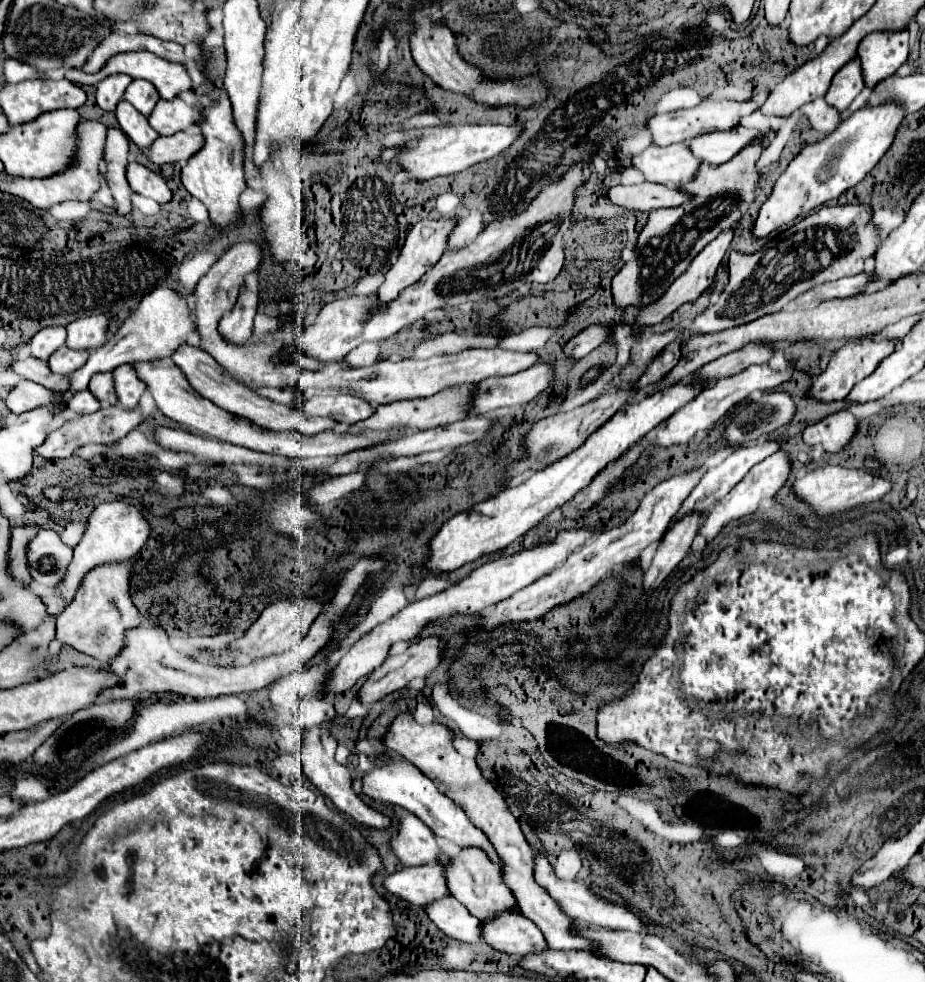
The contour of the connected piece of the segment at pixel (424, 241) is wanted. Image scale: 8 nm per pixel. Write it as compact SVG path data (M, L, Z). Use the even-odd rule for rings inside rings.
M422 220L418 222L410 232L408 232L408 238L406 238L406 244L404 248L400 250L400 256L398 256L398 262L392 264L392 268L386 272L386 278L384 282L378 286L376 290L376 296L378 296L378 304L380 306L386 306L390 302L394 302L400 292L408 286L412 286L414 282L418 282L442 256L444 252L444 244L446 244L446 238L450 234L450 230L454 228L454 220Z

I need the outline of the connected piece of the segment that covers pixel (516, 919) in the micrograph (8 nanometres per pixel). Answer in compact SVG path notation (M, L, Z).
M508 908L490 920L482 920L482 940L498 952L510 956L524 956L546 948L542 932L520 910Z

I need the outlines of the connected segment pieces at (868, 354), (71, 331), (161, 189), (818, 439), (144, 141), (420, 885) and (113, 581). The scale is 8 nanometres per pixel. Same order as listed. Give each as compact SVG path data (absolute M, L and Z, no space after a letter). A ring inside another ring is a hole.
M894 338L894 340L880 340L880 342L868 340L868 342L862 342L862 344L856 344L856 342L846 344L842 350L838 350L834 354L834 358L828 362L826 370L812 380L812 386L810 386L810 390L808 390L806 396L812 398L812 400L818 400L818 402L844 400L856 382L860 382L866 376L870 376L876 370L878 362L882 358L886 358L888 354L892 354L896 342L898 342L898 338Z
M88 316L84 320L76 320L66 326L68 338L66 346L72 350L90 350L94 352L96 348L106 344L106 316Z
M130 162L126 166L126 178L128 178L128 184L134 192L146 196L146 198L152 198L160 204L168 202L172 198L172 192L166 184L164 178L160 178L158 174L154 174L150 168L142 166L142 164L136 164L136 162Z
M840 410L830 416L824 416L816 424L806 426L802 438L808 446L822 444L826 452L838 452L848 444L848 440L856 432L856 424L856 418L848 410Z
M120 100L120 104L116 106L116 118L120 122L122 132L140 148L148 148L150 140L154 140L158 136L158 132L154 132L146 120L144 114L140 114L132 104L128 104L126 100Z
M424 864L424 866L408 866L394 874L388 874L382 886L398 896L400 900L424 906L440 896L450 894L444 884L444 874L438 864Z
M130 560L116 564L100 564L92 568L82 578L74 600L58 616L56 638L100 662L108 662L112 656L116 656L116 652L120 652L120 648L124 646L124 632L142 622L130 598L130 576Z

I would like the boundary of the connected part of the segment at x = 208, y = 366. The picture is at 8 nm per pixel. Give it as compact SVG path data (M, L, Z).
M182 344L170 358L184 372L184 376L188 378L188 382L192 384L192 388L196 392L200 392L204 398L212 400L222 410L232 412L232 414L242 416L242 418L248 418L248 420L256 422L258 426L264 426L264 428L274 430L274 432L296 430L296 432L300 432L304 436L316 436L320 432L336 428L336 420L330 420L330 418L308 418L298 408L282 406L282 404L276 404L276 402L272 402L268 398L256 396L256 392L248 392L248 388L244 388L242 384L236 384L236 380L224 376L224 372L220 372L220 366L216 364L216 360L212 360L212 356L208 356L208 352L196 348L196 346Z

